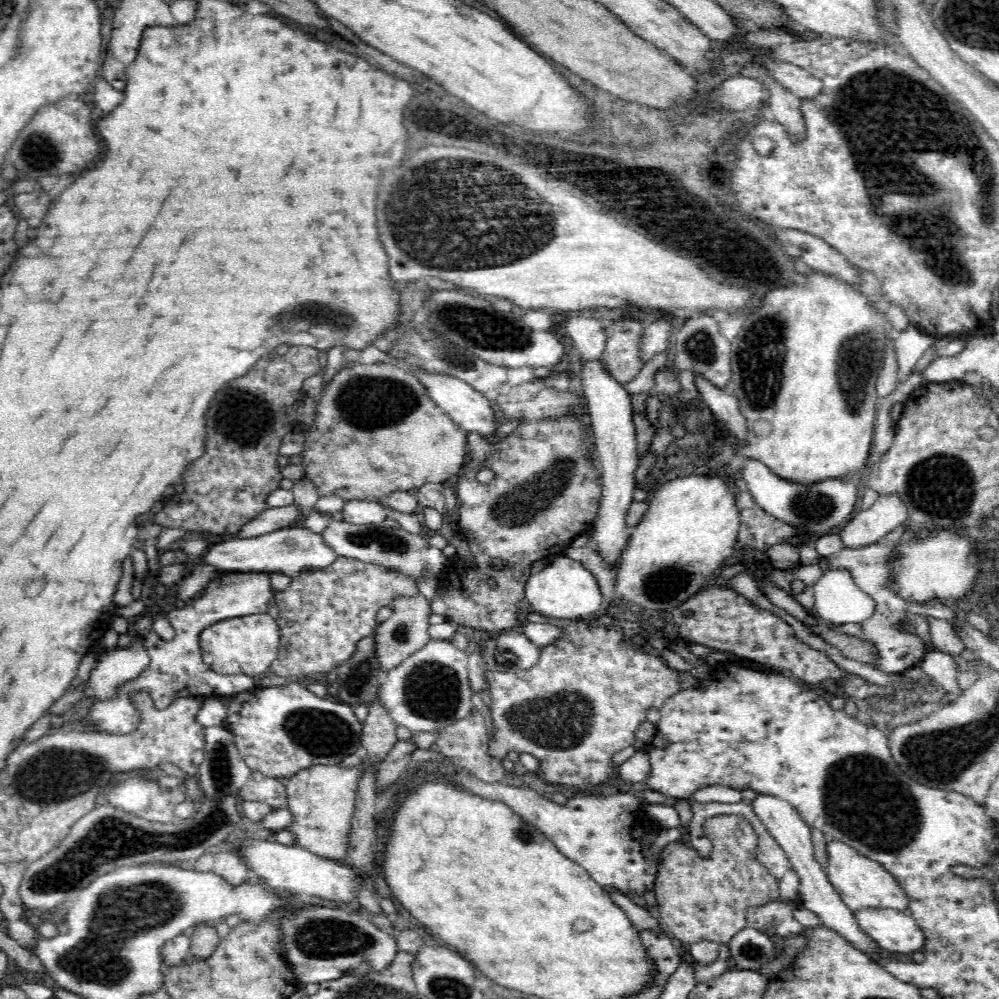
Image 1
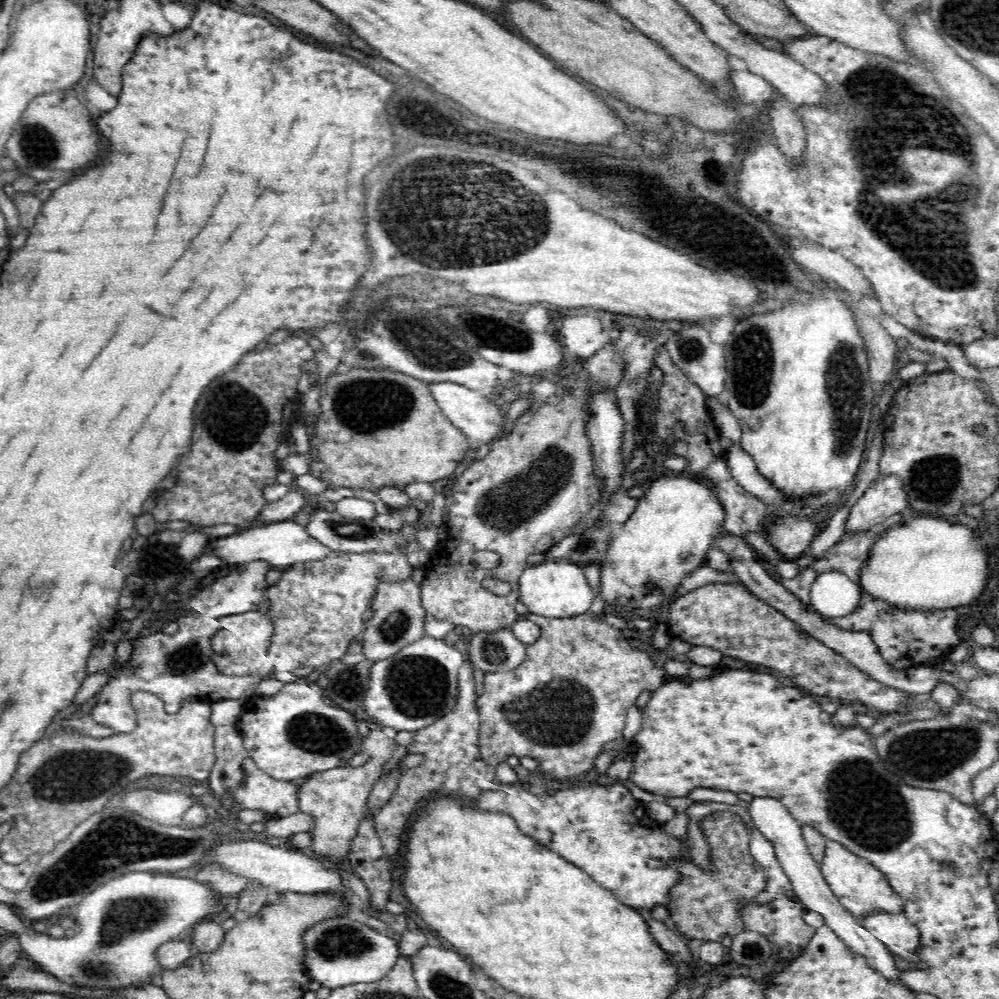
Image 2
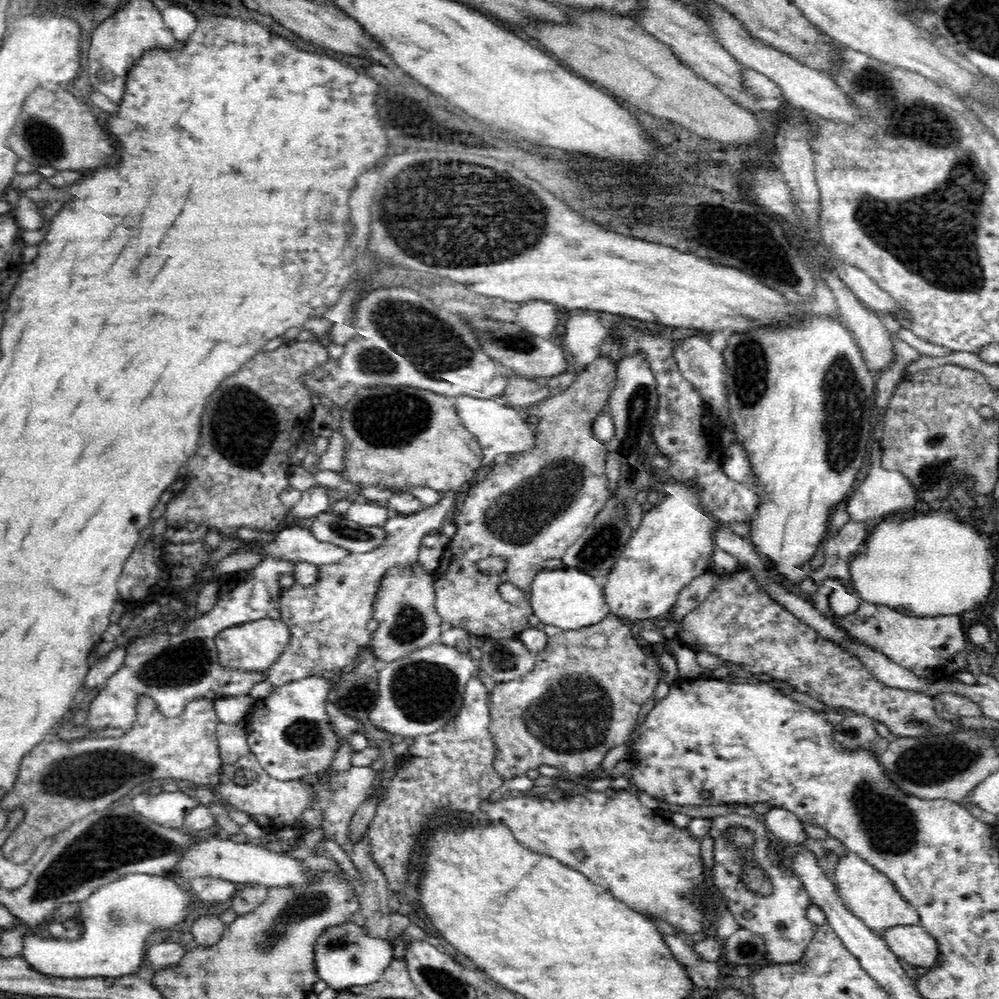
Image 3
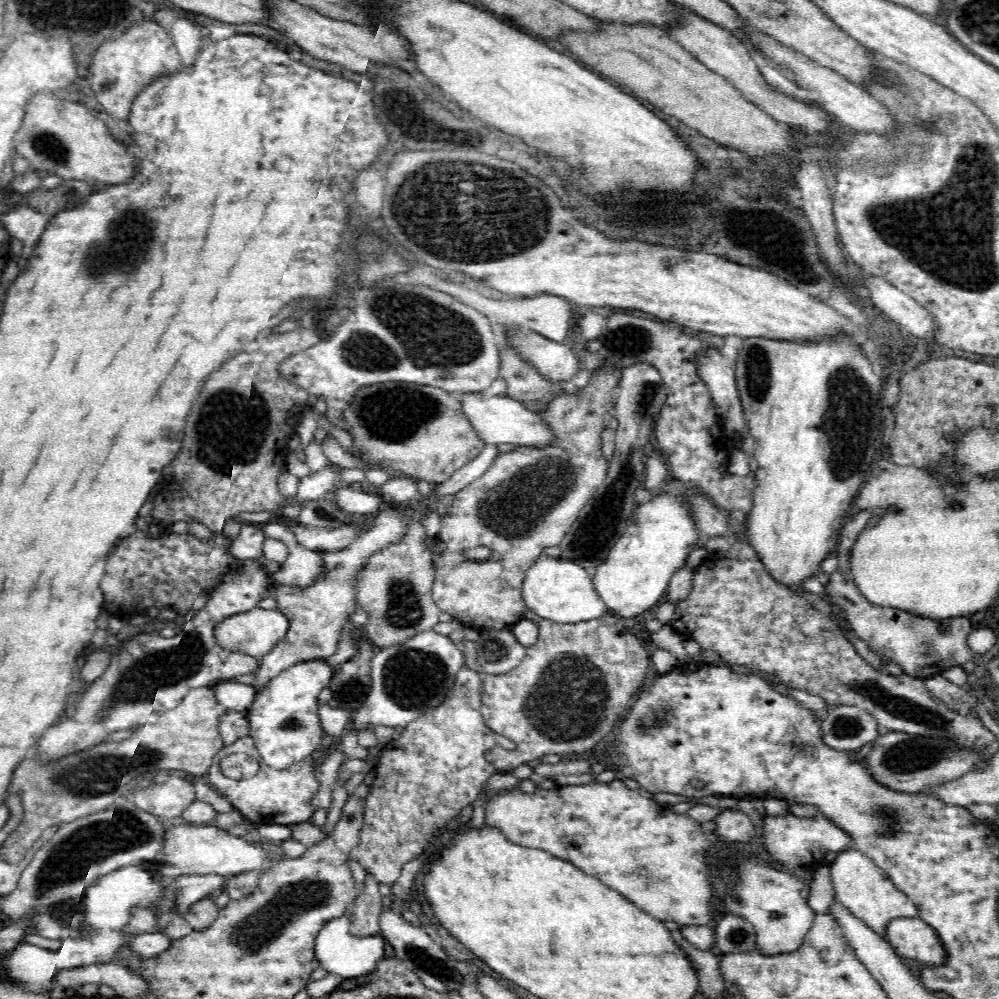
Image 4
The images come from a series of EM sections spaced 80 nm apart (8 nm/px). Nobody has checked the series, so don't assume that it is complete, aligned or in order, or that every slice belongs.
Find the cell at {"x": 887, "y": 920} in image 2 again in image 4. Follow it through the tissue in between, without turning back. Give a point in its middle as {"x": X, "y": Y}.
{"x": 910, "y": 937}

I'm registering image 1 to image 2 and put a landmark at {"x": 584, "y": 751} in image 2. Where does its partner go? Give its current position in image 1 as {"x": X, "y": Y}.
{"x": 591, "y": 754}

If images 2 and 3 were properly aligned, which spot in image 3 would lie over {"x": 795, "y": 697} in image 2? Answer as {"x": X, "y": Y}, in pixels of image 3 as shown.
{"x": 809, "y": 704}

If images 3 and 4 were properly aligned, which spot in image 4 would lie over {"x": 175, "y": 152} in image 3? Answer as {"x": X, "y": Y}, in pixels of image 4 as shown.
{"x": 180, "y": 163}

